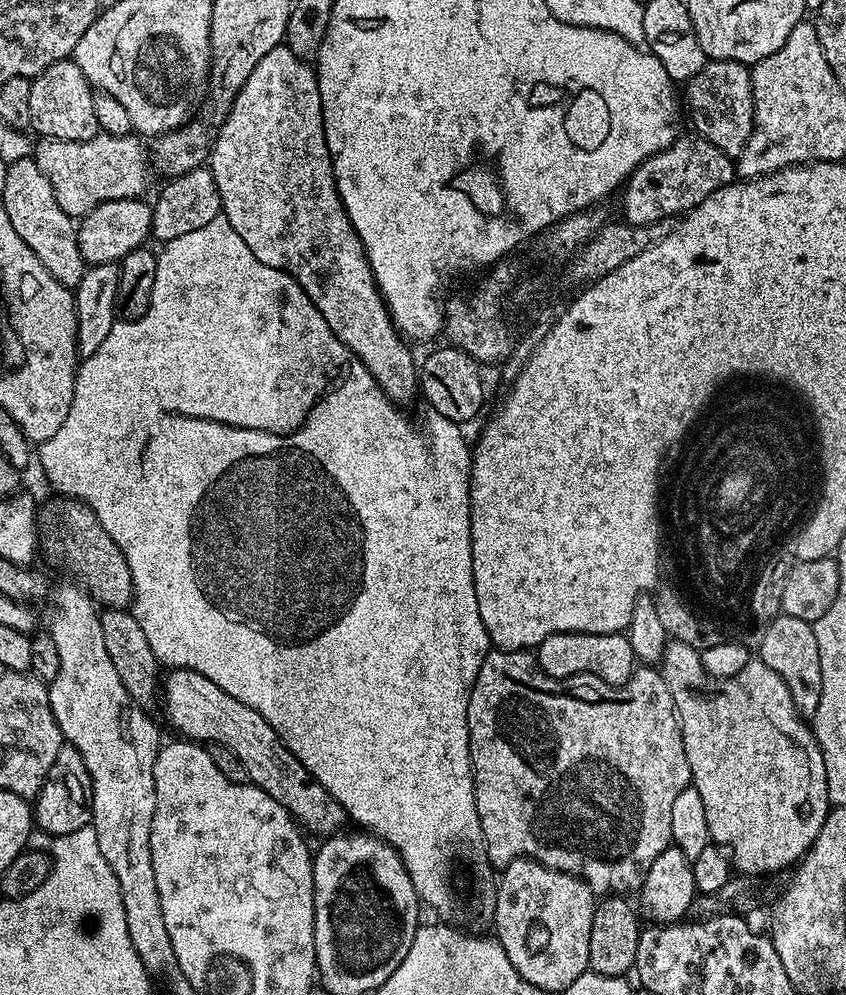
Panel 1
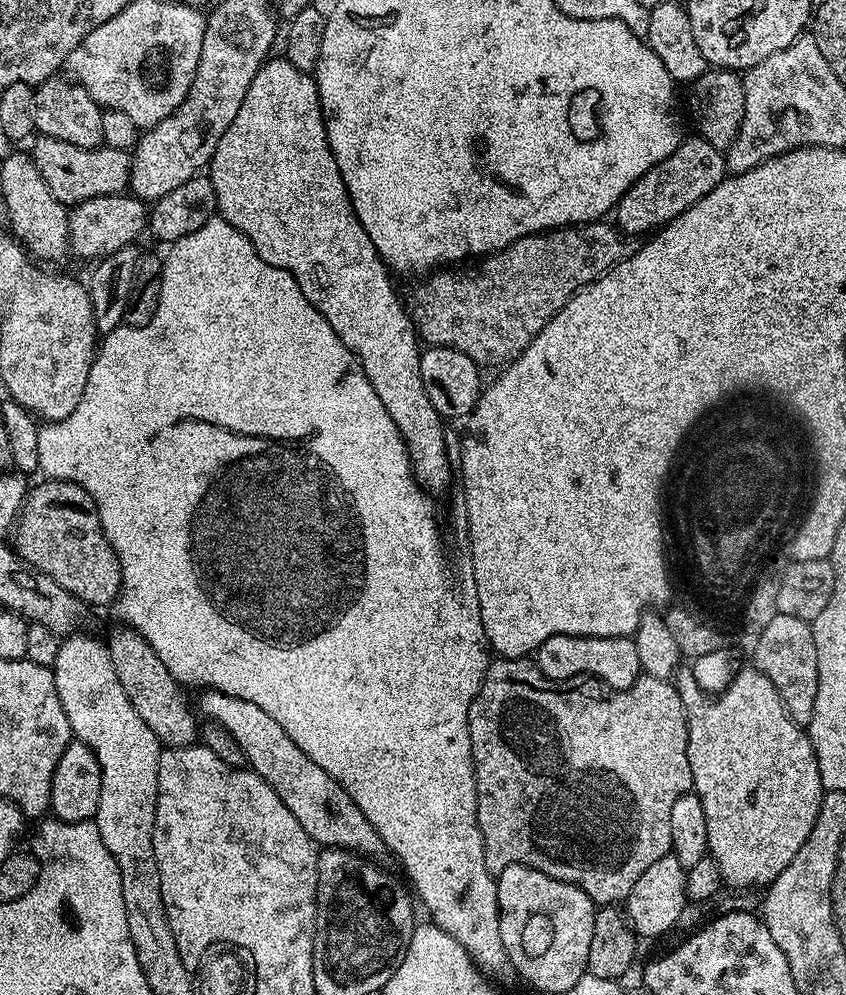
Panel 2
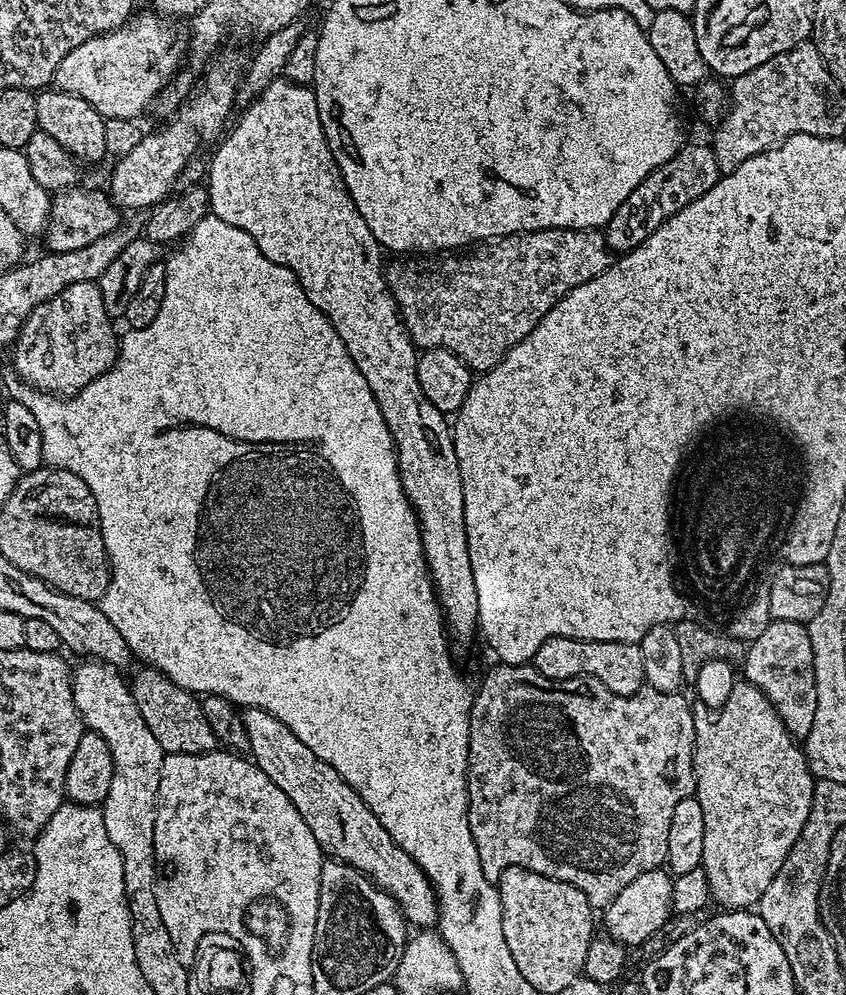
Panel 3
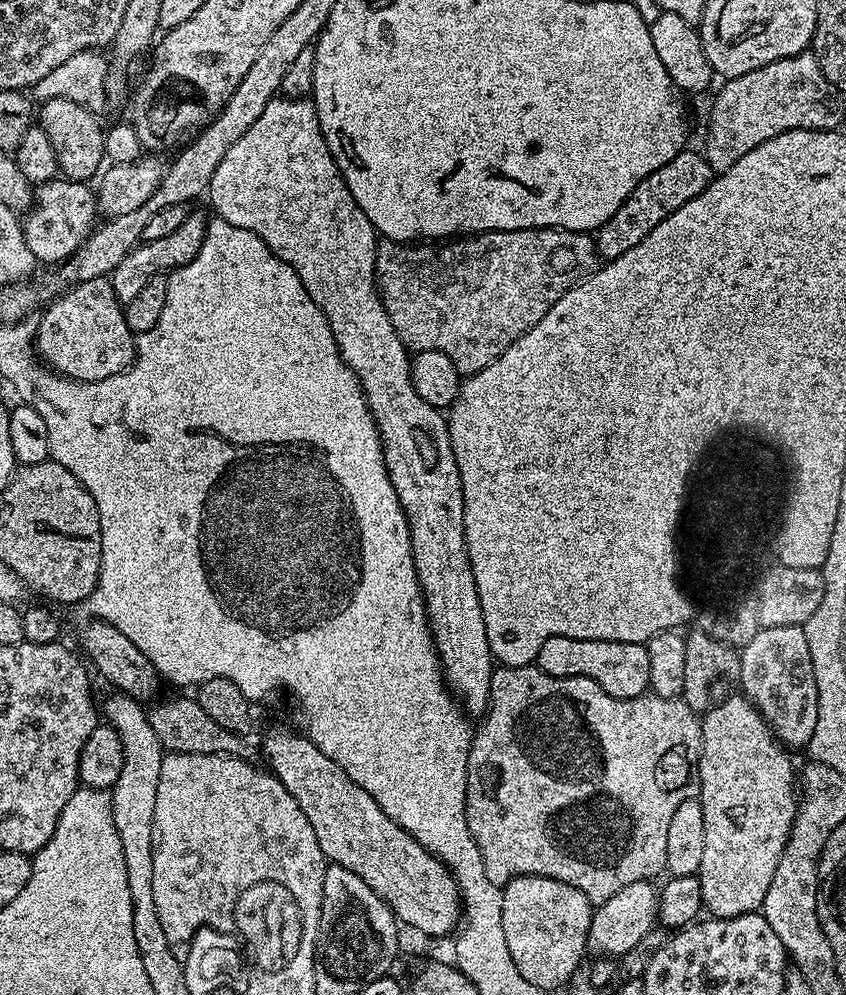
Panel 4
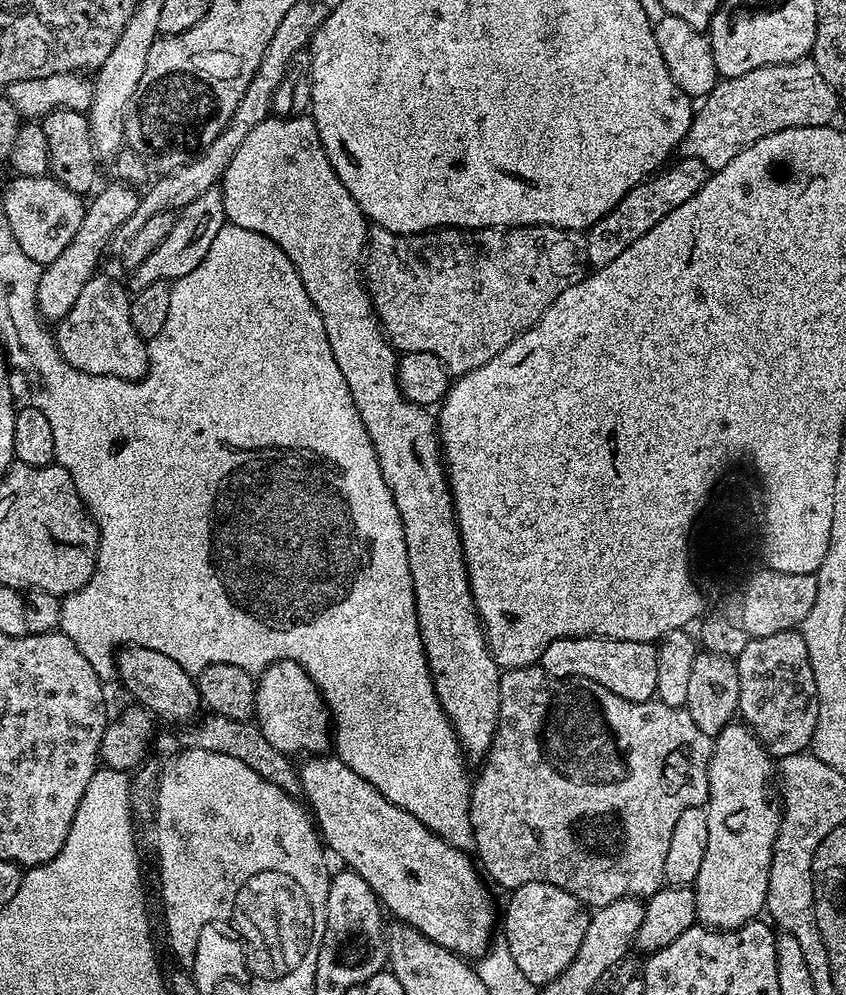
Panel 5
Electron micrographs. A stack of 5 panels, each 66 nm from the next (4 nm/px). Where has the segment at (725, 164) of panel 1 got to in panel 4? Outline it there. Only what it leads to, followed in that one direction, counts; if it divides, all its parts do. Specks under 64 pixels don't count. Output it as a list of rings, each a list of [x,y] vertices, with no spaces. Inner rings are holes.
[[[685,150],[670,158],[666,166],[654,170],[654,174],[638,182],[638,186],[628,195],[626,202],[622,202],[622,206],[614,210],[610,219],[601,228],[596,229],[594,239],[597,257],[607,262],[626,254],[626,250],[634,250],[634,246],[638,246],[638,242],[642,242],[642,238],[646,238],[646,234],[650,234],[650,230],[658,226],[658,222],[674,214],[678,206],[686,206],[690,198],[698,198],[698,194],[702,194],[702,190],[710,186],[713,178],[712,167],[699,151]]]

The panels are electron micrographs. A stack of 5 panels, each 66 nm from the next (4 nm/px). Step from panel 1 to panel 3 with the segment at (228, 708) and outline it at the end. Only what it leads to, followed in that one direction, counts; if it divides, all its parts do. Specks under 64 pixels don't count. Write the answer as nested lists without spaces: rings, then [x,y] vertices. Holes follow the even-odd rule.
[[[245,708],[242,719],[252,763],[260,767],[262,774],[266,774],[266,778],[270,778],[290,802],[294,802],[294,810],[298,810],[306,826],[310,826],[310,834],[314,834],[325,857],[354,866],[382,891],[389,892],[409,925],[417,924],[415,927],[420,930],[431,929],[438,920],[438,901],[432,883],[418,862],[414,862],[414,858],[410,858],[410,854],[386,834],[386,826],[374,818],[370,806],[358,798],[342,774],[338,774],[334,766],[322,762],[322,758],[298,738],[298,734],[282,726],[282,722],[266,710]]]

